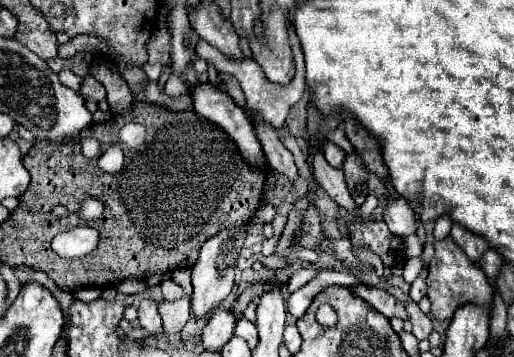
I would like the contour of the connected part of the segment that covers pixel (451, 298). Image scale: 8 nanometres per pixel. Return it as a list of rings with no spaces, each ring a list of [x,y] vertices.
[[[453,239],[435,241],[435,257],[429,263],[429,275],[427,275],[427,297],[431,301],[431,313],[437,319],[451,319],[457,307],[463,307],[465,303],[477,303],[481,307],[493,307],[493,285],[477,267],[475,263],[469,263],[467,255],[453,243]]]

